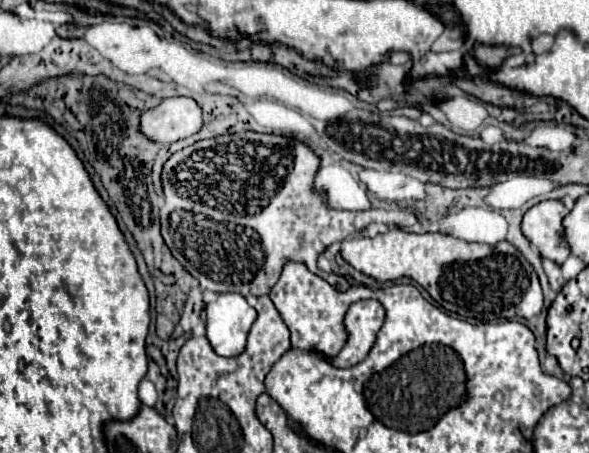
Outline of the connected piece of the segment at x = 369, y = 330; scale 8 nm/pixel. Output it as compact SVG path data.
M373 299L353 303L343 322L349 339L335 357L329 357L329 363L335 367L353 367L363 361L375 341L375 333L383 325L383 317L385 309Z

